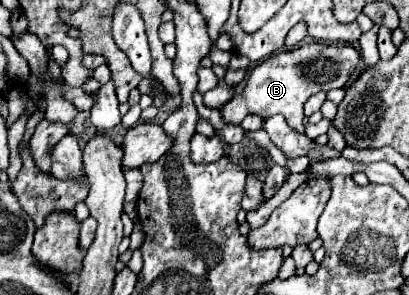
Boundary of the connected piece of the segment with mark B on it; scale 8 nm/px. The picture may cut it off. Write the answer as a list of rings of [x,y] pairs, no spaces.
[[[310,43],[302,45],[294,51],[280,51],[260,61],[252,73],[248,73],[246,87],[240,95],[232,97],[226,105],[222,105],[220,113],[226,123],[240,125],[246,115],[272,117],[276,113],[284,115],[286,123],[304,133],[304,103],[320,93],[336,87],[344,87],[348,81],[348,73],[358,65],[358,51],[352,45],[320,45]]]

